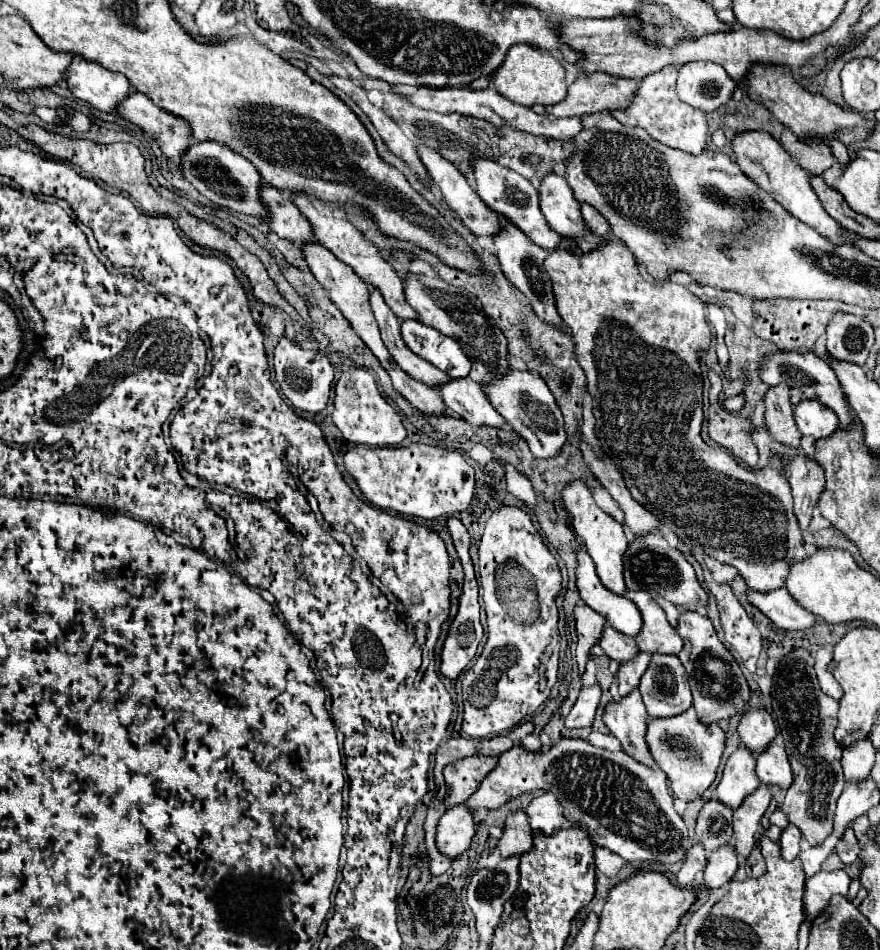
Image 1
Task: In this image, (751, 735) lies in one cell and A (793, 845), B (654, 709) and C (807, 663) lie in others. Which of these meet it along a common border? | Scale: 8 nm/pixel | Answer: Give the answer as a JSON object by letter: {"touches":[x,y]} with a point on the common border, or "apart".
{"A":"apart","B":"apart","C":{"touches":[774,721]}}

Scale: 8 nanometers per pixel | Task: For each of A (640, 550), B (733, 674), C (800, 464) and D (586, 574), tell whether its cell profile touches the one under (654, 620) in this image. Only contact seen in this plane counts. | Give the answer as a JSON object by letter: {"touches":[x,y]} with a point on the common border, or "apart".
{"A":{"touches":[657,603]},"B":{"touches":[682,641]},"C":"apart","D":{"touches":[638,610]}}

